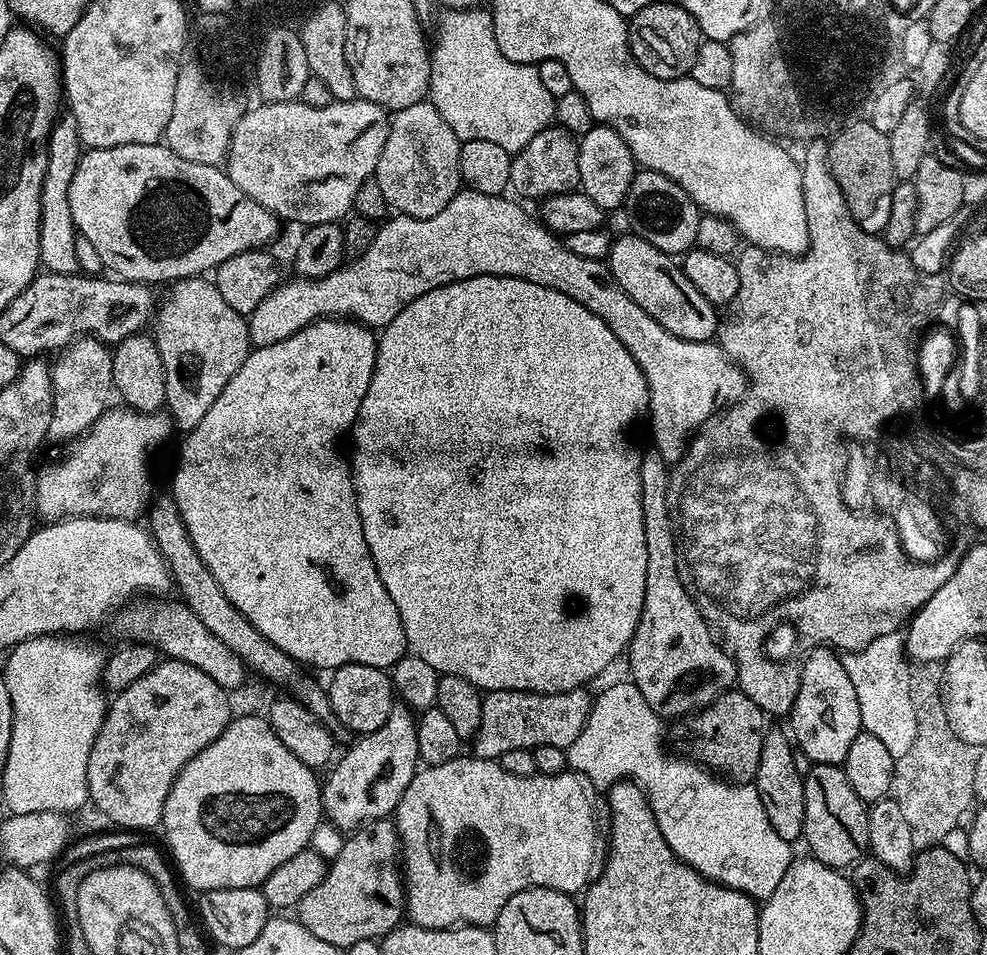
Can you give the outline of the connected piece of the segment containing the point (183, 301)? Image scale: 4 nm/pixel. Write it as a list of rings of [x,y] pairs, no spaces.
[[[190,276],[187,280],[175,281],[168,290],[168,301],[159,305],[154,316],[154,339],[165,367],[164,403],[167,415],[171,423],[175,427],[177,424],[181,433],[186,434],[194,426],[198,426],[198,422],[202,422],[206,410],[210,410],[218,394],[226,390],[226,382],[230,382],[230,378],[238,374],[238,366],[246,362],[250,351],[248,321],[222,298],[211,279]]]

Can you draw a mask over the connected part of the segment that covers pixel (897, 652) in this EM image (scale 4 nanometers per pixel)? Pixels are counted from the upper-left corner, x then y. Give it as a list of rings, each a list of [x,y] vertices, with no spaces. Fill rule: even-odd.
[[[899,631],[882,634],[874,638],[866,650],[843,653],[840,661],[846,666],[854,694],[858,694],[861,729],[880,739],[892,756],[906,754],[913,736],[913,717],[908,704],[907,681],[912,676],[906,659],[905,637]]]

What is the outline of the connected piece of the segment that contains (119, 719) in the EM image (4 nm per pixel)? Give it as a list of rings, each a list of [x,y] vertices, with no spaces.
[[[167,658],[161,659],[142,678],[138,678],[138,682],[130,682],[130,686],[126,686],[122,691],[115,693],[111,697],[108,712],[98,730],[98,738],[94,738],[94,750],[90,750],[88,799],[91,807],[106,814],[116,828],[117,826],[120,828],[152,828],[155,824],[157,827],[164,819],[166,798],[170,794],[178,774],[186,766],[186,762],[190,762],[190,758],[194,758],[202,750],[206,750],[206,746],[210,746],[210,742],[214,742],[214,738],[218,738],[218,734],[222,734],[222,730],[226,730],[228,723],[234,719],[234,711],[232,712],[232,704],[228,701],[228,696],[230,696],[229,689],[218,686],[218,682],[214,682],[214,678],[210,678],[210,674],[202,674],[202,670],[198,670],[198,666],[190,666],[181,660]]]

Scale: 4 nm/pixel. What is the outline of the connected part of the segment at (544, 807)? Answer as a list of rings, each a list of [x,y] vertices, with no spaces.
[[[461,754],[450,762],[421,767],[410,782],[410,786],[406,786],[406,794],[402,794],[402,802],[398,802],[394,813],[396,833],[400,835],[402,845],[402,875],[406,885],[407,919],[423,928],[454,928],[457,926],[488,928],[495,925],[502,906],[506,906],[506,902],[510,902],[514,894],[524,892],[528,888],[553,888],[569,894],[583,893],[593,879],[594,869],[597,867],[596,812],[592,809],[592,800],[588,797],[587,791],[589,792],[589,789],[585,781],[571,770],[557,776],[539,774],[515,776],[502,770],[499,762],[483,760],[472,754]]]

